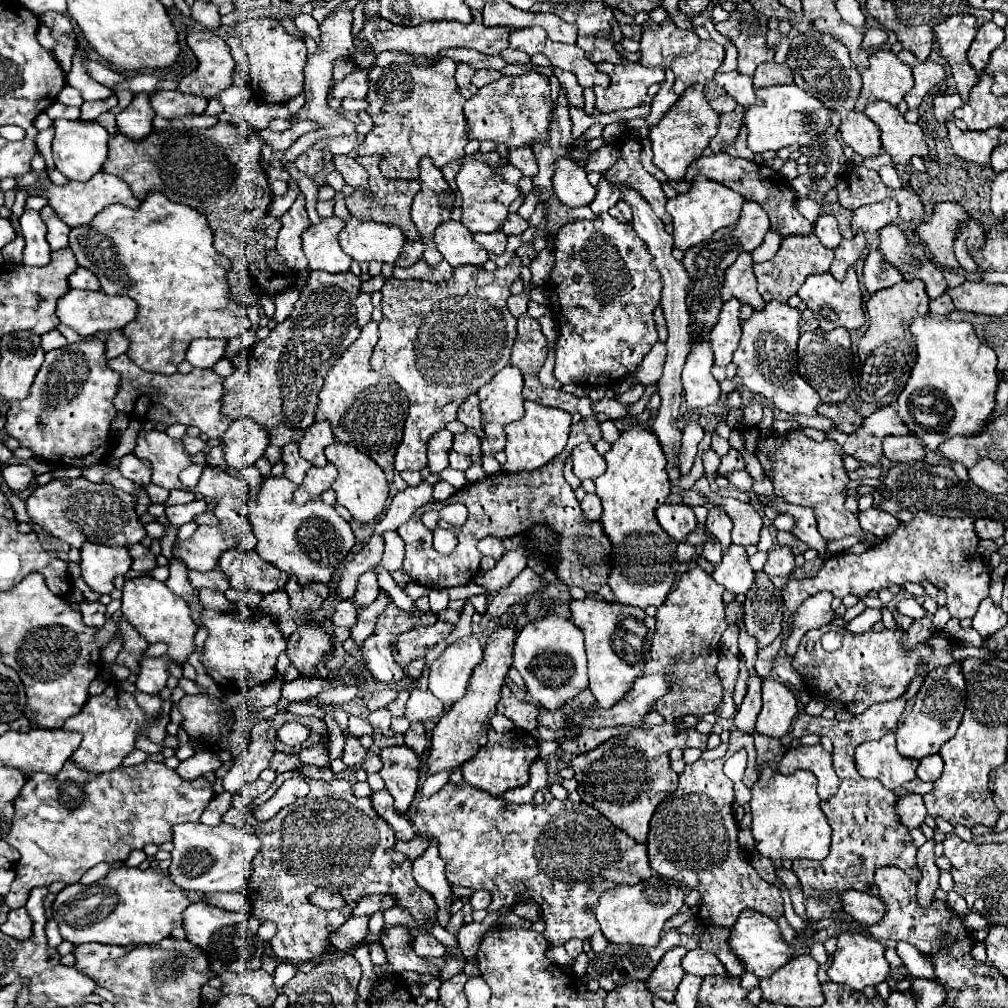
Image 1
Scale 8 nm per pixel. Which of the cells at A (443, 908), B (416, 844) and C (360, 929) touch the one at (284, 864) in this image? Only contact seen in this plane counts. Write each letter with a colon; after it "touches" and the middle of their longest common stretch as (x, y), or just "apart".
A: touches (424, 890)
B: touches (401, 853)
C: touches (337, 929)

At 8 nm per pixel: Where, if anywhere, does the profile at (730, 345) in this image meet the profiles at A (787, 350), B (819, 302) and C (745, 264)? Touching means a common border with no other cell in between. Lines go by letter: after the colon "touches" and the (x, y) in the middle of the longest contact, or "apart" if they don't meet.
A: touches (738, 342)
B: apart
C: touches (733, 298)

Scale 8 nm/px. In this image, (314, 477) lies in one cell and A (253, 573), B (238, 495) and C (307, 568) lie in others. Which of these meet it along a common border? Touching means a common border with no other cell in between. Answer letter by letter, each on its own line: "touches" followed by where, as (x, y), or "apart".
A: apart
B: apart
C: touches (301, 504)

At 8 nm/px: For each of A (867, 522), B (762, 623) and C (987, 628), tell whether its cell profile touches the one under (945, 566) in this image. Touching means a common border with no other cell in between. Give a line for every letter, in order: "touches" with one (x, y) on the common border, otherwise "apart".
A: touches (889, 533)
B: touches (782, 598)
C: touches (978, 607)

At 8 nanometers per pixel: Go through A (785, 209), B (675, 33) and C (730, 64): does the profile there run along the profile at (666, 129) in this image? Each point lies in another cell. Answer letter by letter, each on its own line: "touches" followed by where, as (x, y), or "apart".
A: touches (692, 162)
B: touches (703, 91)
C: apart

